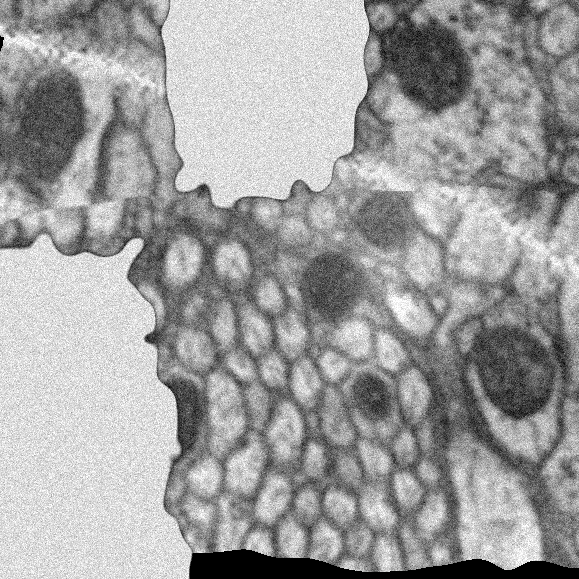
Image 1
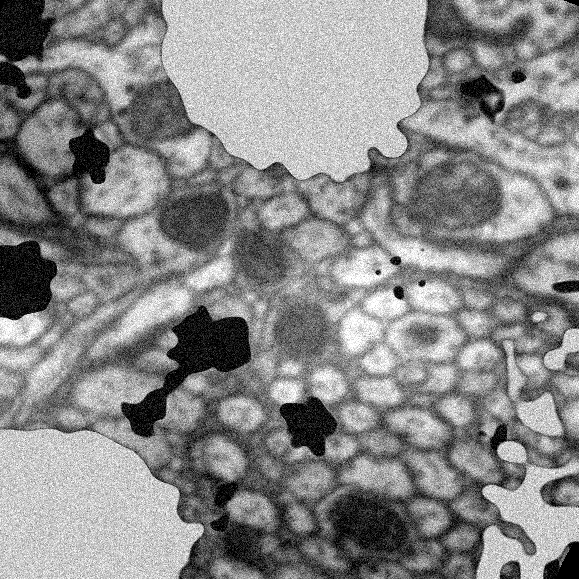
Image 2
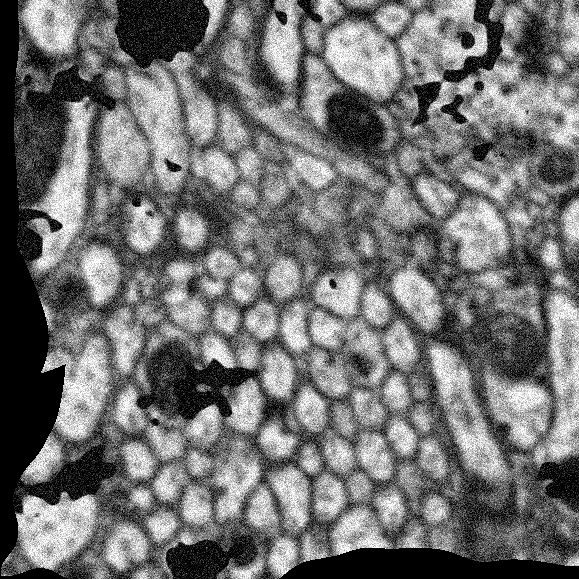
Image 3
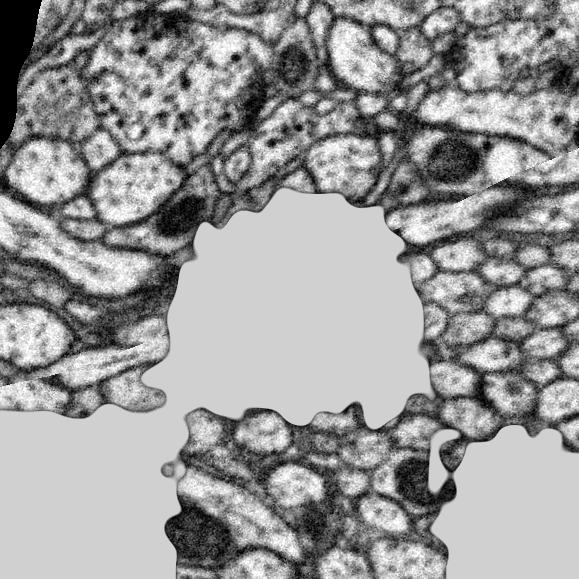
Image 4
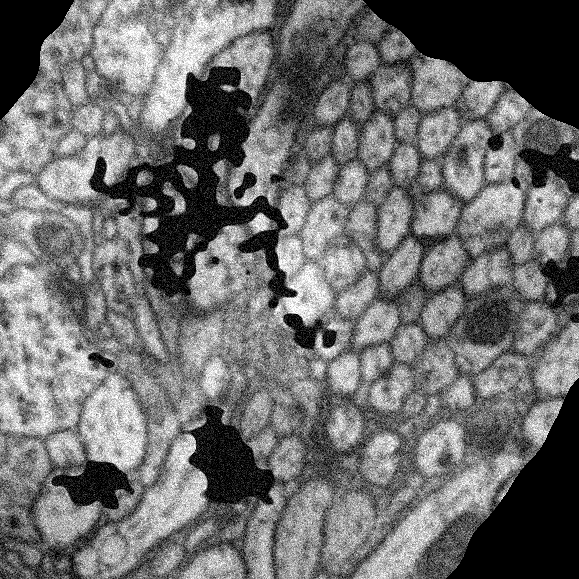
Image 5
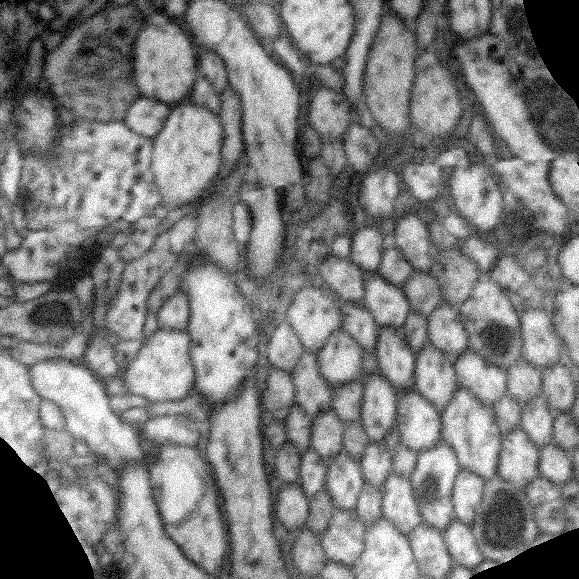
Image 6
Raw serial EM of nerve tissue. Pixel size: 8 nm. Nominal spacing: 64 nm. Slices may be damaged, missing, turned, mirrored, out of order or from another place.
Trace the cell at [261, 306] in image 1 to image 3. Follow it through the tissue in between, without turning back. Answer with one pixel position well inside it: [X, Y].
[222, 266]

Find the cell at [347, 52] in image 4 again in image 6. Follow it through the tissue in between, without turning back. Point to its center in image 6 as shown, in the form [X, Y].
[80, 395]

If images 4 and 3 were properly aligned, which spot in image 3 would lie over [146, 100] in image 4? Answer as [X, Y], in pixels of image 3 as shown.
[454, 52]

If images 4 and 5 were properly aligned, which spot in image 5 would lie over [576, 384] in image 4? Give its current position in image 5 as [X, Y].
[457, 143]

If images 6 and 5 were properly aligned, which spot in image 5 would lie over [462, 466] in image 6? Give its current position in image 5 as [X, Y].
[486, 190]

